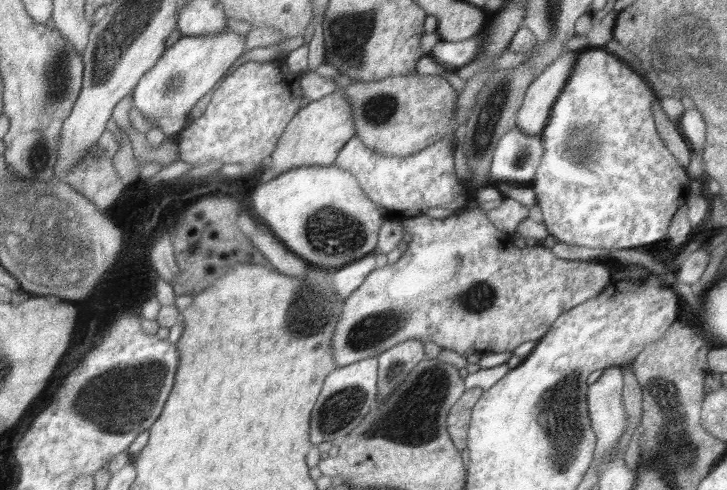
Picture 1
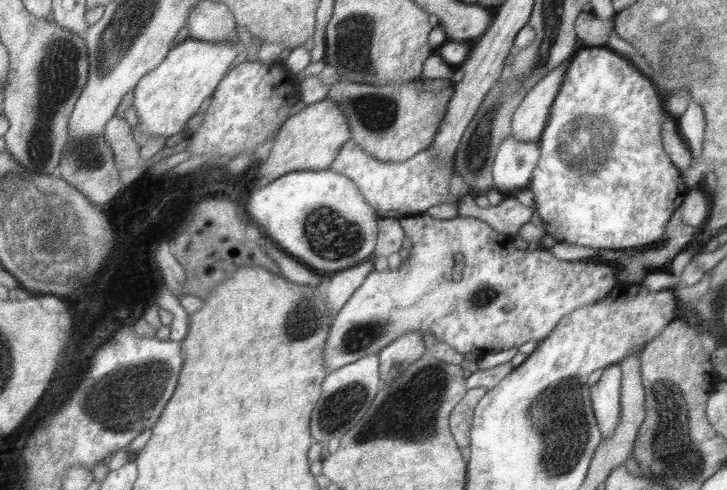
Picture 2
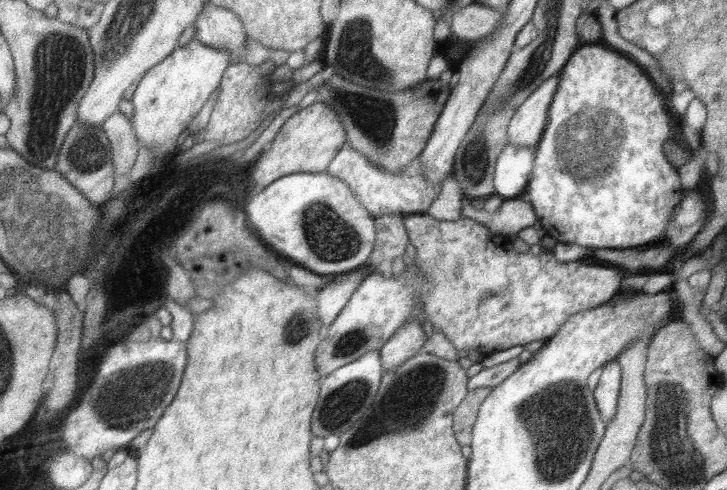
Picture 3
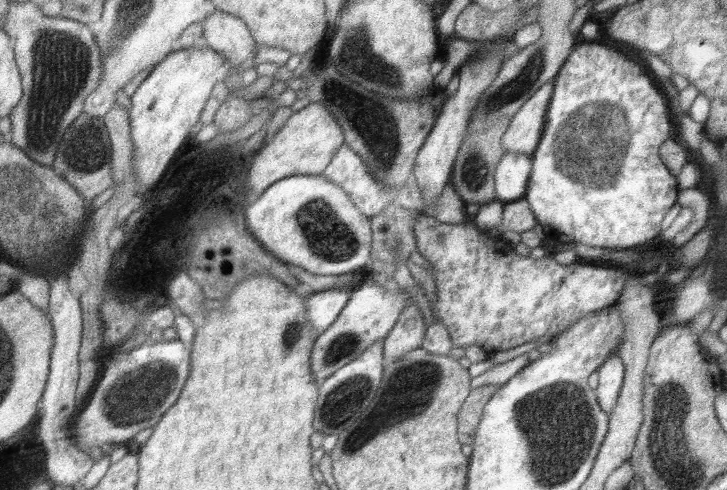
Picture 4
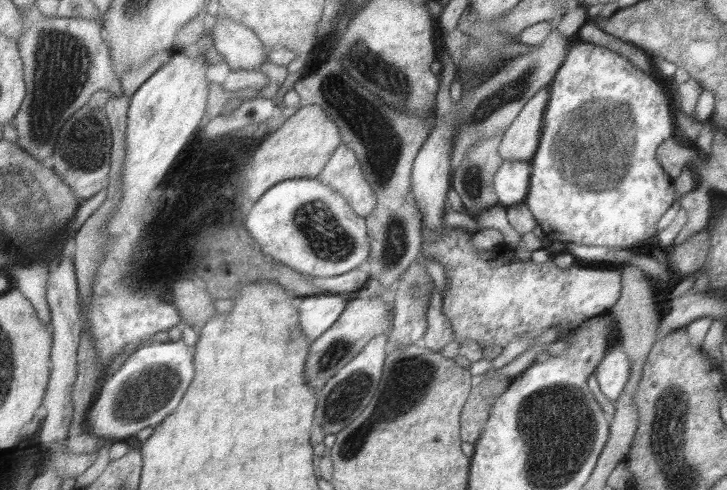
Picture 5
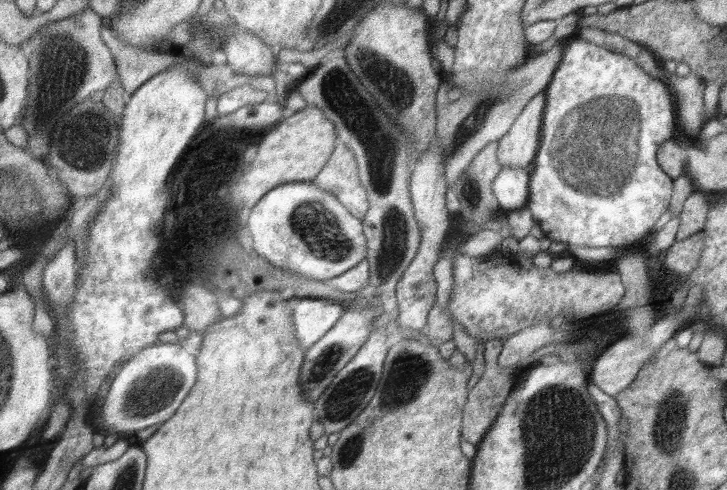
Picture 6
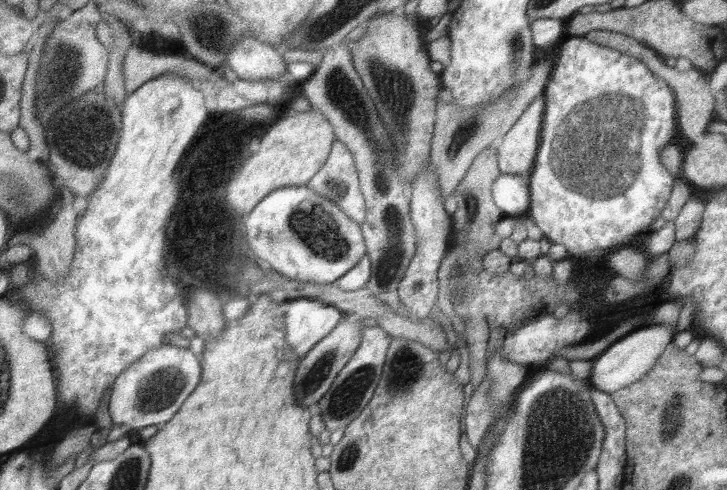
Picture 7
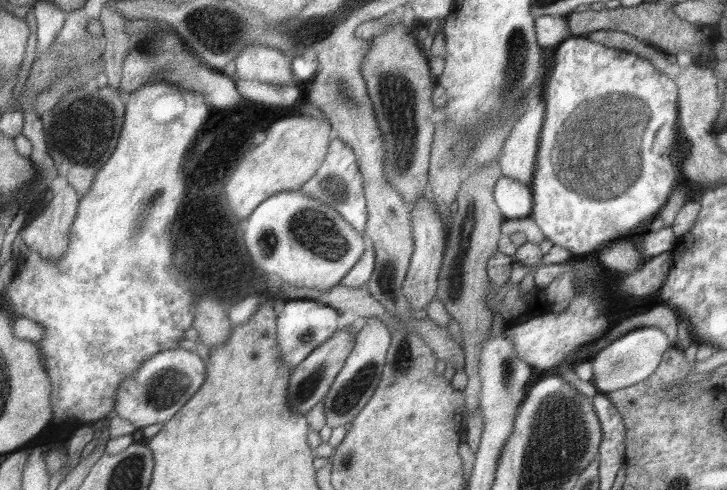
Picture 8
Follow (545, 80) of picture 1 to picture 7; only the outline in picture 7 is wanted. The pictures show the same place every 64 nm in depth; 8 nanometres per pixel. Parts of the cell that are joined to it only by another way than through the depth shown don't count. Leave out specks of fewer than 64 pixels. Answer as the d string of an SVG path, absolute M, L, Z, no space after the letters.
M545 95L537 96L525 108L514 126L499 139L497 159L502 173L530 176L541 143Z

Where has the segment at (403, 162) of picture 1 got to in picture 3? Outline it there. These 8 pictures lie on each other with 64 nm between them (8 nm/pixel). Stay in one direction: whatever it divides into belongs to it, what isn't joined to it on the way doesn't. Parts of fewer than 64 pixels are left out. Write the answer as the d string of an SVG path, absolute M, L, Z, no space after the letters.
M346 141L328 165L326 172L334 178L340 178L344 184L348 184L348 188L352 190L356 200L362 204L362 208L366 208L366 212L376 218L388 214L406 216L427 213L432 203L440 197L442 182L430 184L422 173L422 166L421 156L418 155L406 165L404 172L386 172Z

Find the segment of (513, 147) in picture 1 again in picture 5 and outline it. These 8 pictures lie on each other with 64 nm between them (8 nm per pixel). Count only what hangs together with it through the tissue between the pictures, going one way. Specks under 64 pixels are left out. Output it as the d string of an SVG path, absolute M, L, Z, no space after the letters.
M503 160L494 178L494 192L499 204L508 208L524 204L529 191L532 166L528 161Z

